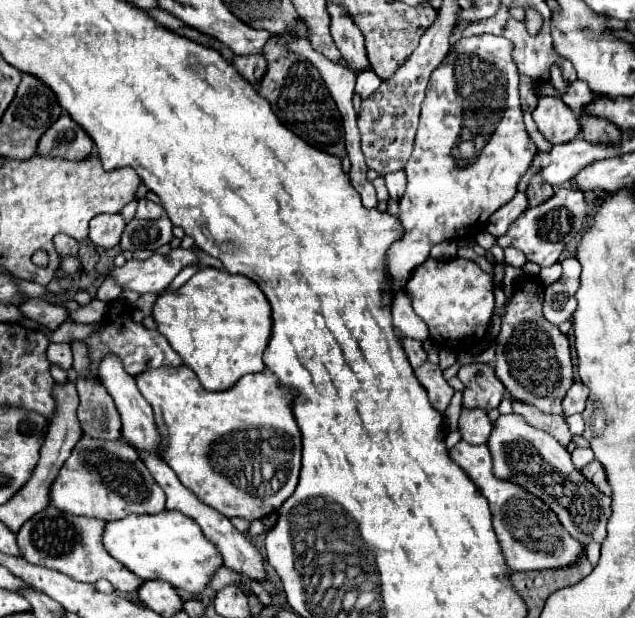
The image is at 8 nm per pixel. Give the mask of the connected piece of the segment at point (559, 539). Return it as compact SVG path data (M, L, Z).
M459 441L453 449L449 449L449 455L461 469L465 469L465 473L473 479L479 491L487 497L489 509L493 513L493 529L511 571L569 567L585 555L585 547L577 539L573 539L565 531L565 527L561 527L557 515L541 499L529 495L529 491L525 491L523 487L517 487L515 483L497 479L493 475L493 459L487 445L471 445Z

